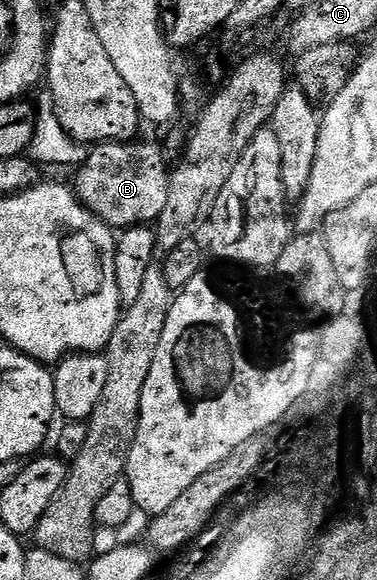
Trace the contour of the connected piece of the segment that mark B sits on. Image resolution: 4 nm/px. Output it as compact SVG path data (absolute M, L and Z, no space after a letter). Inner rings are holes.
M130 141L127 143L99 143L90 150L84 163L76 168L71 190L78 203L96 219L101 219L110 229L128 229L142 225L156 224L157 219L167 206L169 192L170 164L165 164L165 157L153 143Z

